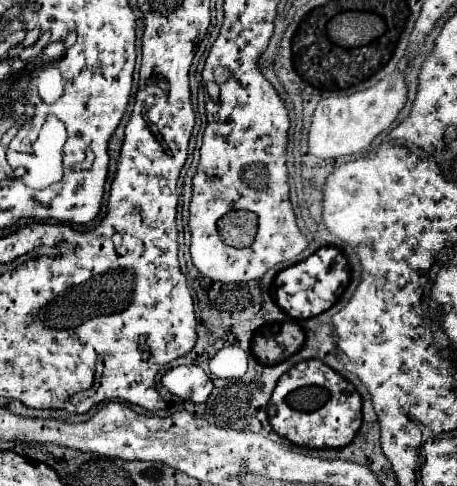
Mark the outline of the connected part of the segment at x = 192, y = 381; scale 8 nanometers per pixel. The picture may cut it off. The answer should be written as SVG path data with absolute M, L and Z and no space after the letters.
M176 366L162 376L162 386L184 402L202 404L212 392L212 380L200 366Z

